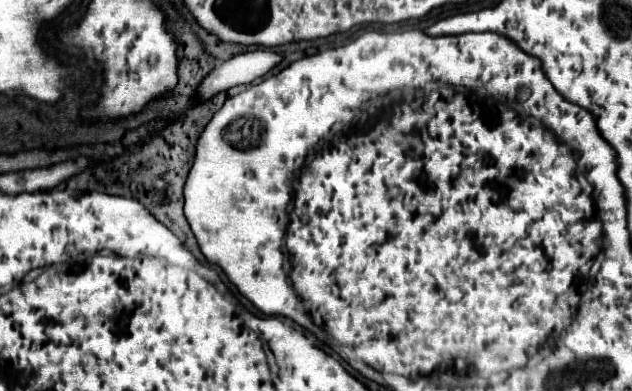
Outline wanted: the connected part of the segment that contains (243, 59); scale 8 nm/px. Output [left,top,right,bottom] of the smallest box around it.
[202,51,282,99]

